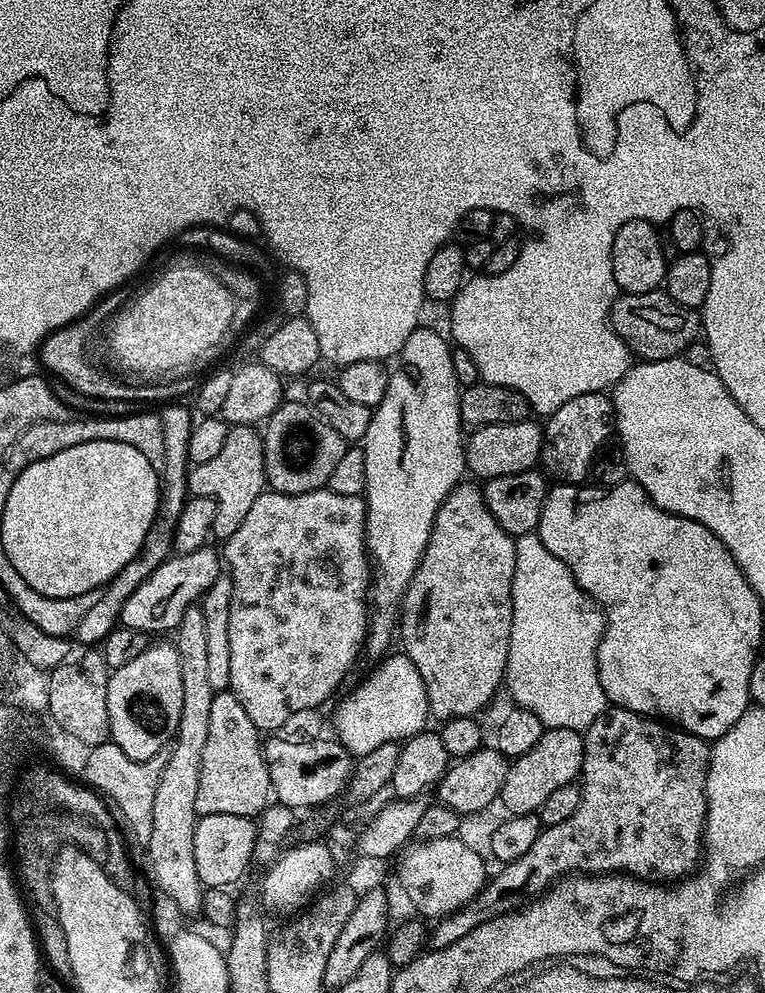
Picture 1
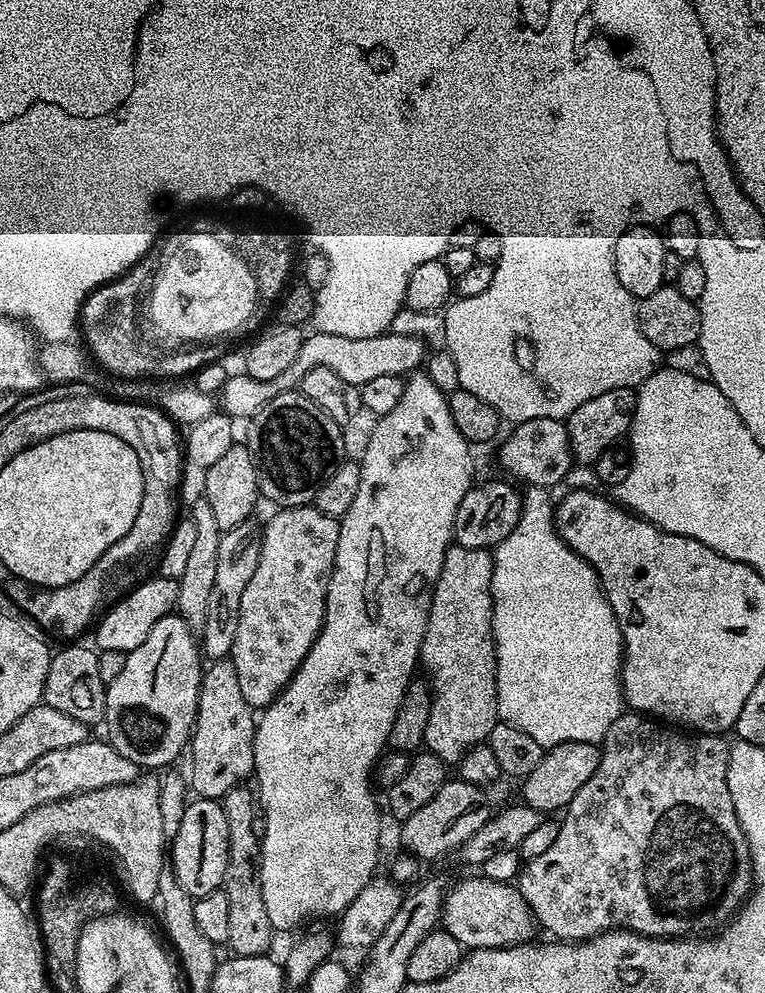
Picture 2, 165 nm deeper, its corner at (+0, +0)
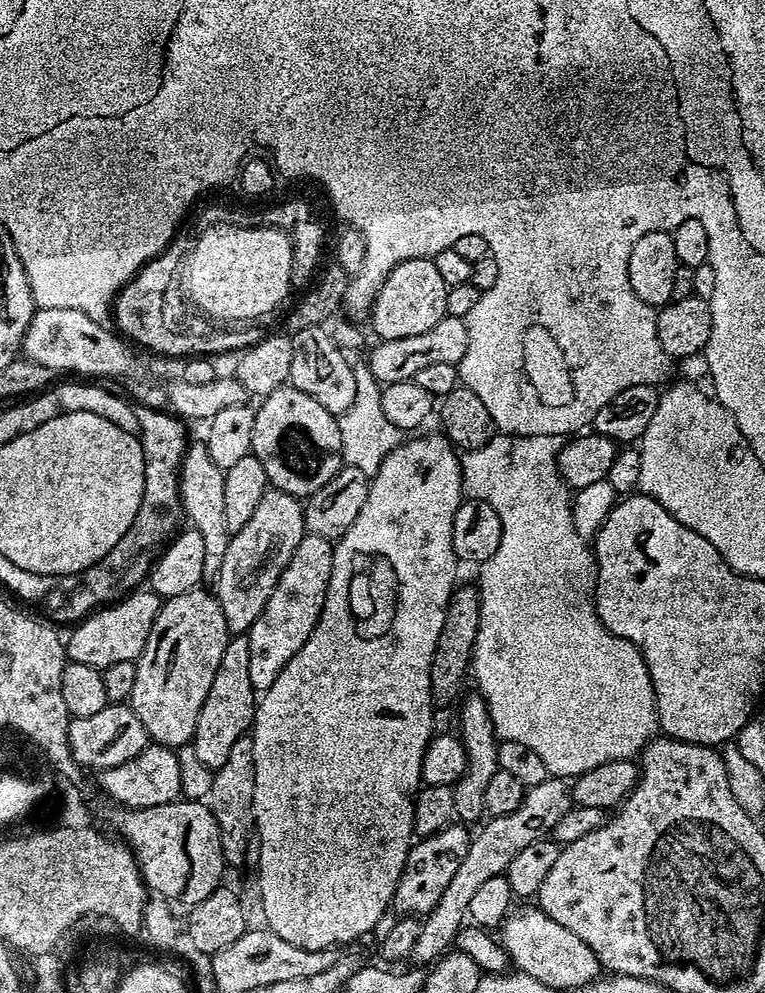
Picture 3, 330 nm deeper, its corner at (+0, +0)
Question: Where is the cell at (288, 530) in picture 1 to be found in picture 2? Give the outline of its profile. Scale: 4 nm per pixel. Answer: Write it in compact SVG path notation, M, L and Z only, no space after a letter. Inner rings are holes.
M315 506L280 508L268 525L263 525L262 554L254 578L242 594L238 634L230 657L238 670L242 698L254 710L274 703L318 638L339 537L339 519L322 514Z

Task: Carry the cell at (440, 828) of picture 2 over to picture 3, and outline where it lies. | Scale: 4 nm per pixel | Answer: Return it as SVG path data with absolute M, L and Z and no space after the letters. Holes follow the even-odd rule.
M460 822L449 824L433 836L417 839L412 849L408 851L406 866L398 878L398 886L394 890L391 907L401 917L427 916L430 910L434 910L434 906L438 906L438 898L442 898L442 893L446 890L446 886L450 886L450 881L454 878L454 873L458 871L458 866L462 866L462 858L466 858L469 843L469 829Z

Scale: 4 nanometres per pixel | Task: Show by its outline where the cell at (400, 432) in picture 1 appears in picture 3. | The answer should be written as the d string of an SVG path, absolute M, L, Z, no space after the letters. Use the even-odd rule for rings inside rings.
M443 434L432 436L429 440L405 439L397 445L392 452L386 454L385 460L381 463L380 468L377 469L375 475L371 477L368 493L366 494L366 506L362 506L358 518L354 518L354 526L350 526L350 530L346 530L346 534L335 541L332 549L332 573L330 574L330 582L326 590L326 602L322 606L322 614L318 618L318 622L314 626L310 638L306 638L306 646L302 646L302 650L298 650L298 654L294 654L294 658L290 658L290 662L286 662L286 666L280 671L278 678L274 678L274 686L270 686L270 690L262 693L256 705L256 716L252 720L250 735L254 742L254 810L252 812L256 815L254 832L258 840L260 836L260 885L258 885L258 891L262 898L264 923L267 931L278 934L278 938L283 938L285 942L290 942L293 946L302 946L306 950L336 948L337 946L341 946L340 944L348 944L351 940L358 939L359 936L364 934L366 936L368 933L371 933L372 927L378 918L381 918L383 912L390 908L392 899L394 898L394 890L398 886L398 878L406 866L408 851L412 849L414 843L414 829L412 827L412 823L414 822L414 801L416 793L422 784L420 779L422 754L429 740L431 740L434 735L434 729L432 729L432 708L434 709L434 701L432 699L432 691L430 690L430 662L434 658L434 650L438 646L438 634L442 634L444 615L448 609L448 603L458 584L458 581L456 581L458 561L452 549L452 531L454 530L454 514L462 502L462 493L464 491L464 483L462 482L462 474L460 473L460 462L461 457L458 455L457 449L453 448L448 437Z

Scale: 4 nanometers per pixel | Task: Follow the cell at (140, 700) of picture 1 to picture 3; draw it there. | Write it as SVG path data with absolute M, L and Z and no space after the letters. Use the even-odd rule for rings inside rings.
M204 591L170 596L161 603L150 638L136 661L138 678L134 678L130 707L156 746L177 750L191 741L202 702L210 694L222 650L230 639L220 603L211 591Z

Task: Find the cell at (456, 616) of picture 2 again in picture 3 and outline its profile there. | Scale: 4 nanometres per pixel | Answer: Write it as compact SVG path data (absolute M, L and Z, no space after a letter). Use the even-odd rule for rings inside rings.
M479 694L466 696L463 697L464 705L460 708L460 732L458 731L458 739L466 752L466 770L462 778L458 778L458 782L451 785L451 790L454 794L455 819L472 826L475 820L485 819L486 785L490 782L490 778L494 778L500 763L498 762L498 737L483 696Z

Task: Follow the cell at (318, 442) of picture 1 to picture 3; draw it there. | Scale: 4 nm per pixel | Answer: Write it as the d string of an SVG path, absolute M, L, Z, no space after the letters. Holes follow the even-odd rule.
M285 386L263 397L256 408L251 455L262 462L272 488L297 498L313 496L342 466L340 421L332 416L310 394Z

